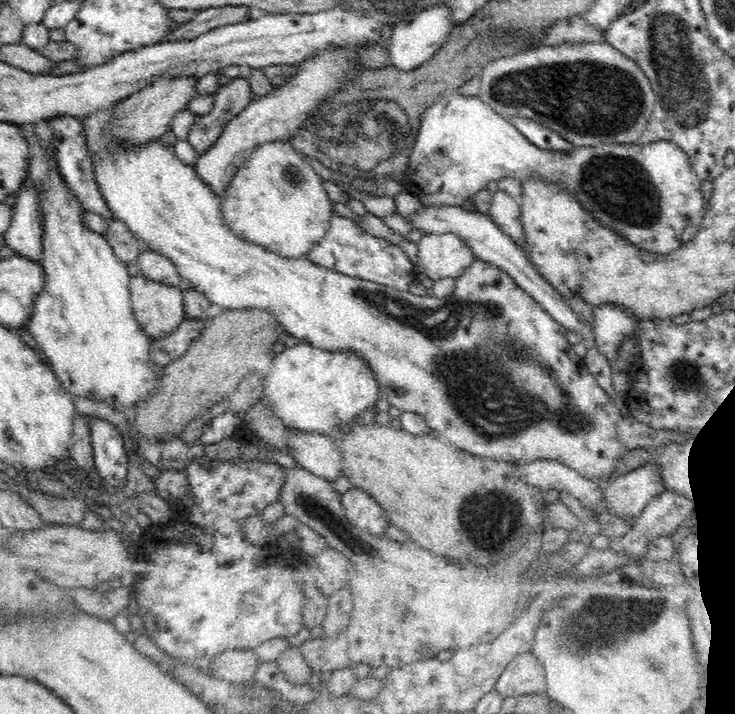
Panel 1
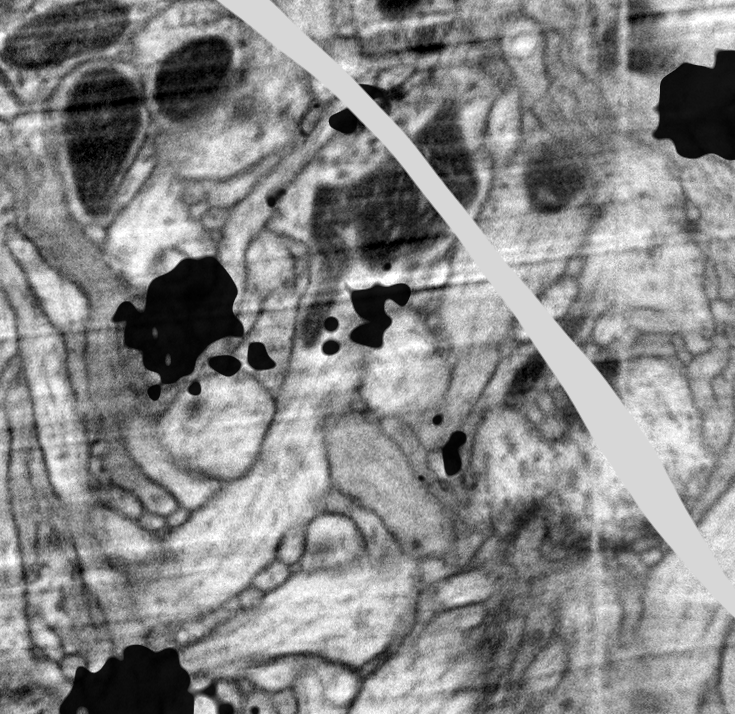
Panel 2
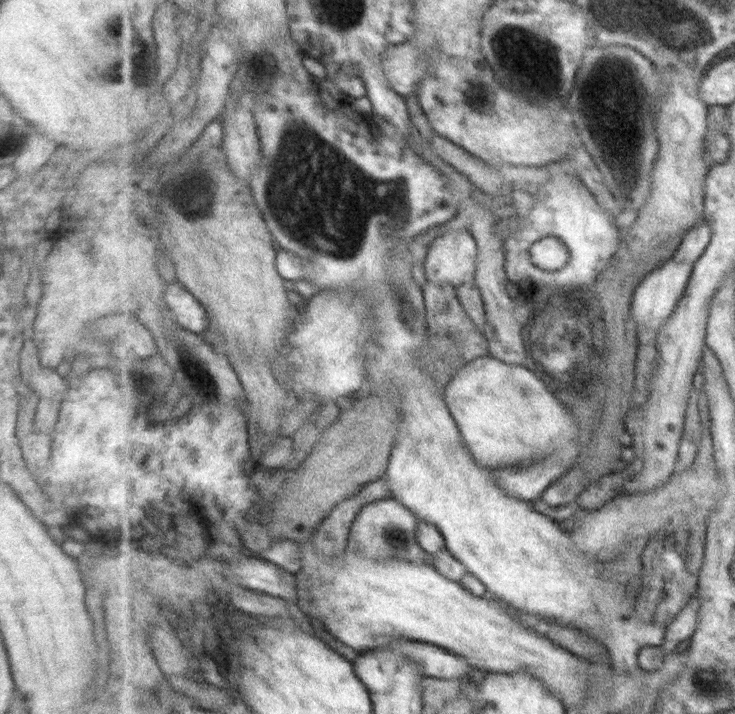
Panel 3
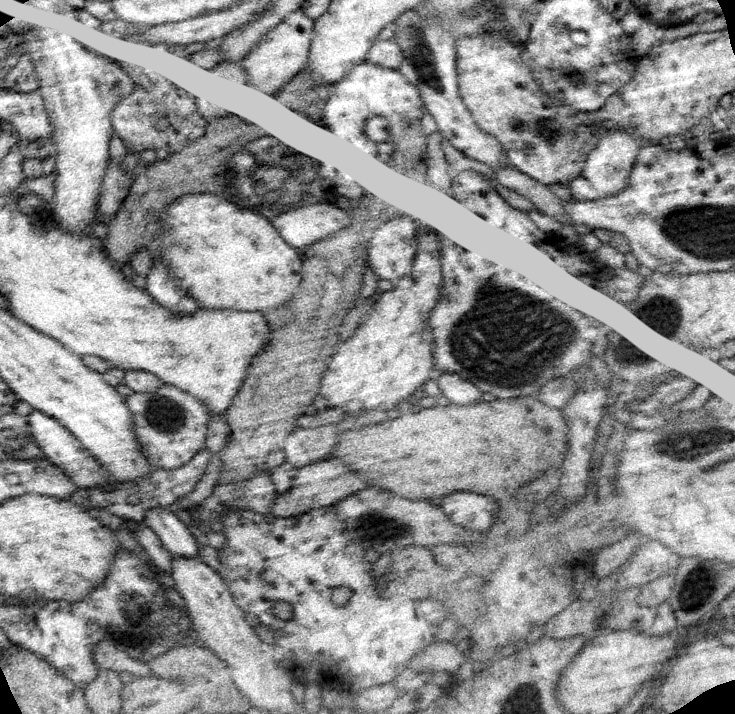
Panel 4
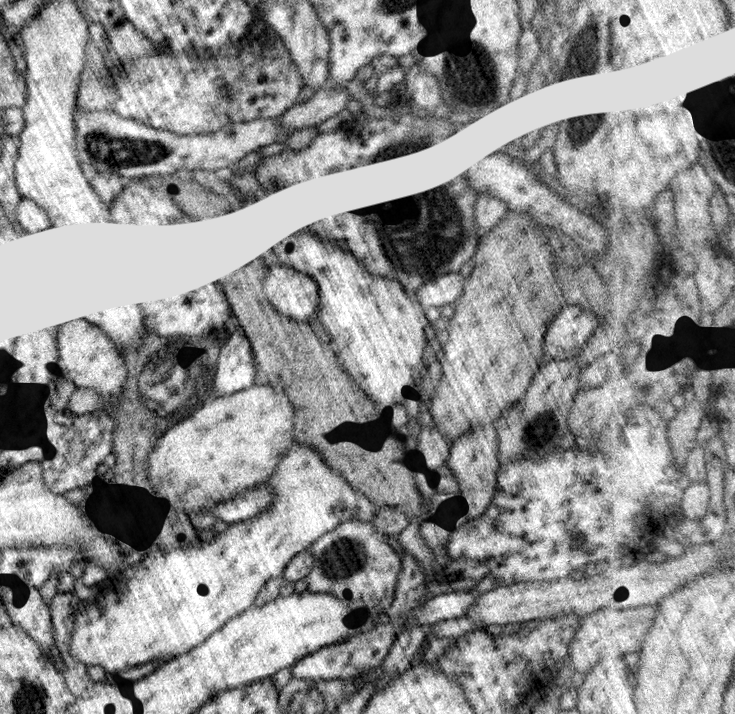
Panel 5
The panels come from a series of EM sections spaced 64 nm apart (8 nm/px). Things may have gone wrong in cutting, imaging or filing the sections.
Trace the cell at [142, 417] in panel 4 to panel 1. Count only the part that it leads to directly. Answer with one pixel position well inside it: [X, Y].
[158, 309]

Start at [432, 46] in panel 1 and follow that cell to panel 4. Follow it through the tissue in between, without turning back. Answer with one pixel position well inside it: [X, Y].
[283, 52]

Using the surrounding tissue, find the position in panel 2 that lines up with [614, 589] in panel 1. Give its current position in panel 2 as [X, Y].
[621, 44]

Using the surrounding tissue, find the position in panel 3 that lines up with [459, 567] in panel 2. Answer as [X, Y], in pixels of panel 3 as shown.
[254, 550]

